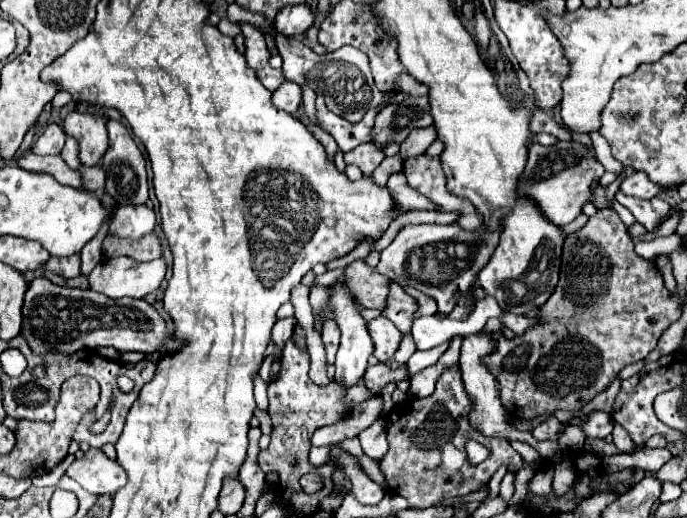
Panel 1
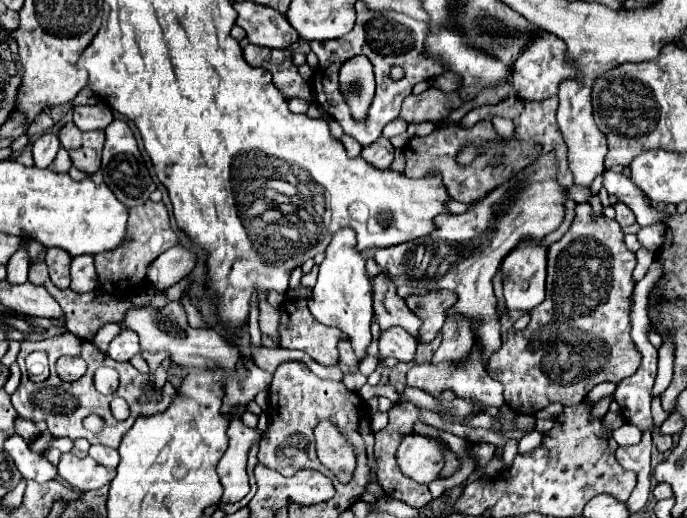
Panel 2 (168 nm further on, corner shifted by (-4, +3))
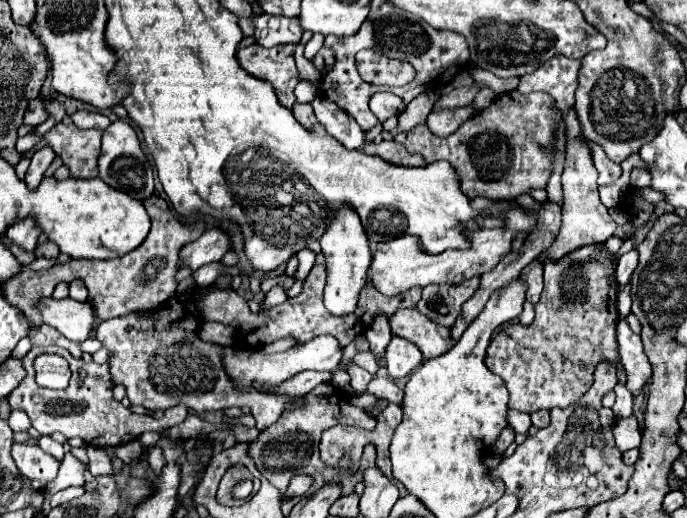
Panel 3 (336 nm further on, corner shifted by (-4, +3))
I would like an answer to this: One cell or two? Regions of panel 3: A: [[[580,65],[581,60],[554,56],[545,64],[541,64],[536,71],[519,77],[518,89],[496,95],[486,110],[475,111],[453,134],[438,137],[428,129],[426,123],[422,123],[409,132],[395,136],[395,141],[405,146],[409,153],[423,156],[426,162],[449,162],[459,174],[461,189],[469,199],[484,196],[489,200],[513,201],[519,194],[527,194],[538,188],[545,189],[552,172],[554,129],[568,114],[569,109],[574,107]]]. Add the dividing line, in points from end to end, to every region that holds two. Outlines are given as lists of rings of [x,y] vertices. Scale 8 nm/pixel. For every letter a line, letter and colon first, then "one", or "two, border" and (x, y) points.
A: two, border (517, 91), (522, 93), (544, 91), (554, 101), (555, 106), (563, 116)

